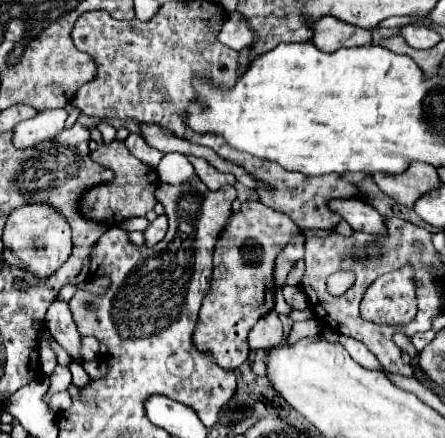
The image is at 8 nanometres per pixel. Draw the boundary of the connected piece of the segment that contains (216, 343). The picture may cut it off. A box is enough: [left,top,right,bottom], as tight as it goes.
[193,201,301,369]

